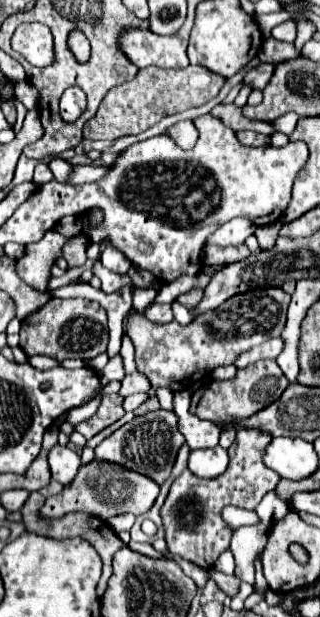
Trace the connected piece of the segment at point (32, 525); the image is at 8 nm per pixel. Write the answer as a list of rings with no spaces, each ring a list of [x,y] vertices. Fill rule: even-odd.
[[[35,491],[35,493],[29,495],[27,503],[23,505],[21,513],[23,513],[23,521],[25,521],[27,531],[31,531],[31,533],[39,533],[39,535],[45,535],[45,537],[55,537],[55,539],[83,537],[83,539],[91,541],[91,543],[95,545],[95,549],[99,551],[101,559],[103,559],[103,581],[99,581],[99,585],[97,585],[97,595],[101,597],[101,595],[105,593],[105,589],[107,589],[107,581],[109,581],[109,577],[111,577],[111,559],[113,559],[113,555],[115,555],[125,543],[111,531],[111,527],[109,527],[105,521],[101,521],[101,519],[97,519],[97,517],[89,517],[87,513],[69,513],[69,515],[63,515],[63,517],[59,517],[59,519],[47,519],[47,517],[41,517],[41,507],[43,507],[43,503],[45,503],[45,497],[43,497],[41,493]]]

